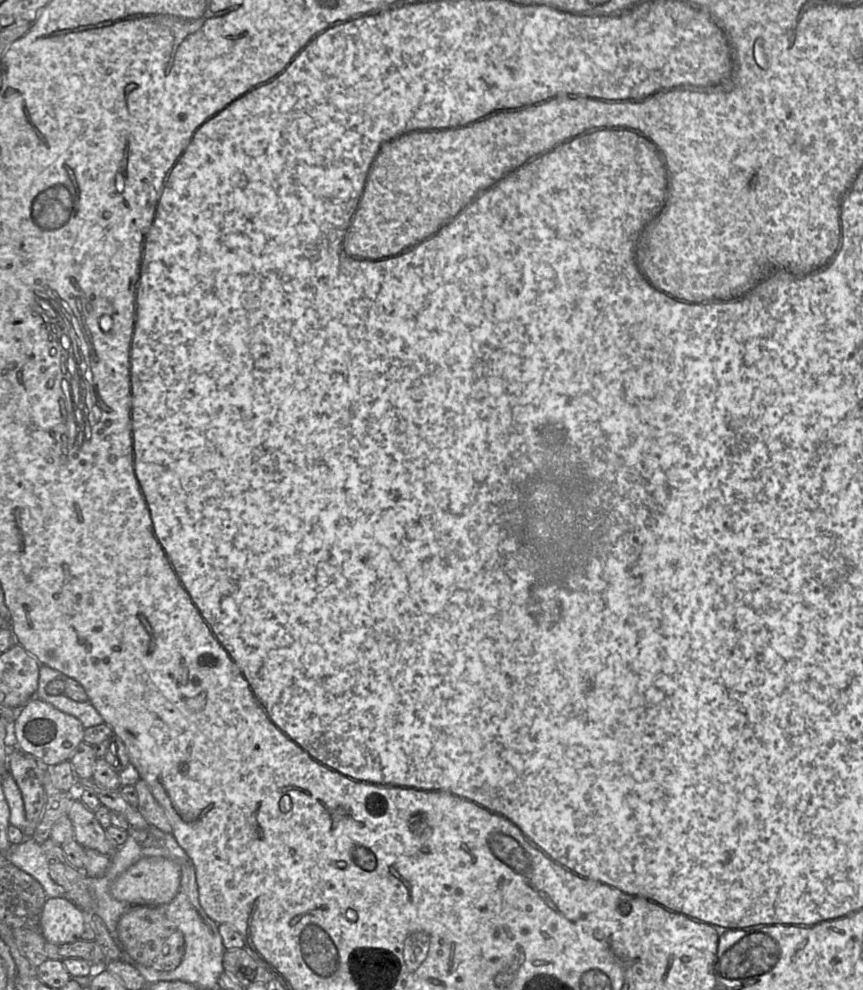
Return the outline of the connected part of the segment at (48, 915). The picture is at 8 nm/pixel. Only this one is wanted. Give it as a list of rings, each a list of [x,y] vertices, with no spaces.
[[[66,898],[47,899],[40,916],[40,926],[47,942],[66,944],[78,941],[88,916]]]

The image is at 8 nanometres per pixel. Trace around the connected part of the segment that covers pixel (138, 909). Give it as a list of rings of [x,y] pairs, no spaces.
[[[131,905],[117,922],[117,934],[129,956],[156,971],[172,971],[181,963],[185,954],[182,932],[166,918],[163,909],[151,905]]]

